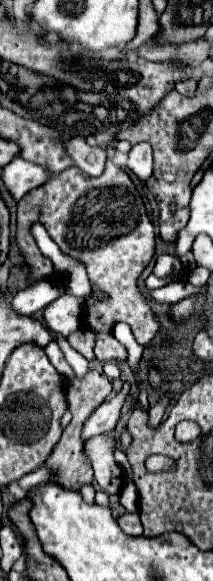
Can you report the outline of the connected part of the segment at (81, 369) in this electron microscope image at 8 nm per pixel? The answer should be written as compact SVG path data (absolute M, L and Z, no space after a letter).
M55 334L55 342L59 344L61 352L65 354L65 360L69 362L69 366L73 368L75 378L83 378L83 376L87 374L87 370L89 370L89 362L87 362L87 358L85 358L83 354L79 354L79 352L77 352L69 342L67 342L67 338L65 338L65 336Z

